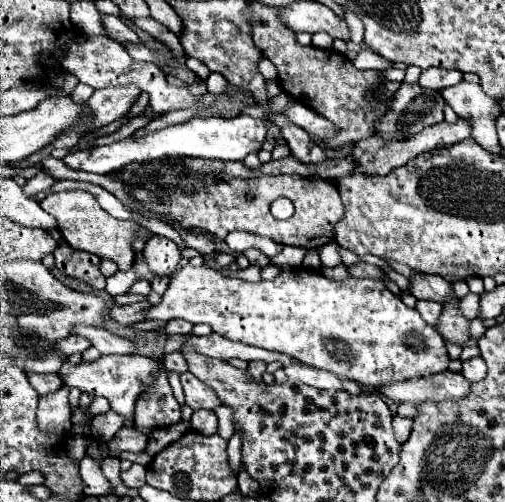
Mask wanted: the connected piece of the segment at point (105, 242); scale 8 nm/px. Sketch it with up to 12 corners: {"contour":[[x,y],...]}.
{"contour":[[83,190],[49,194],[69,246],[131,270],[139,224],[115,220]]}

